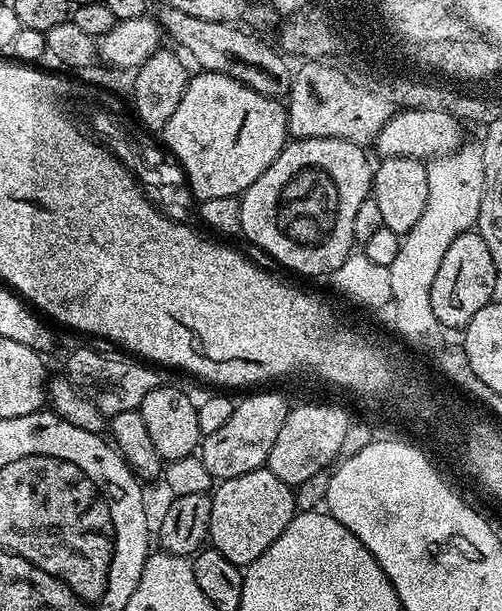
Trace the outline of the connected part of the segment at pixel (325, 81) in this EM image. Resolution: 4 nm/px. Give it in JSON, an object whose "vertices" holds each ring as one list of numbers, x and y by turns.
{"vertices":[[309,62,302,64,303,68,299,72,295,71,292,76,292,83,288,93,286,109,286,130,293,139,296,140,323,140,324,138,336,138,337,140,347,140,353,144,363,146,377,141,380,130,387,124,392,115,390,109,391,101,380,98,376,94,359,92,358,88,351,87,350,76,341,67,330,68,330,64,323,62,320,67,315,68]]}

